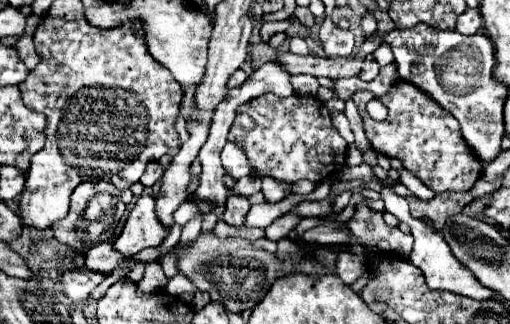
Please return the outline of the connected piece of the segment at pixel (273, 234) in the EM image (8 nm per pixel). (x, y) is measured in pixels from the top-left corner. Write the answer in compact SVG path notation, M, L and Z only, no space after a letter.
M287 213L287 215L279 217L275 223L271 223L271 225L265 229L265 237L267 237L269 241L279 241L279 239L285 237L287 233L291 233L299 221L301 221L299 215Z

